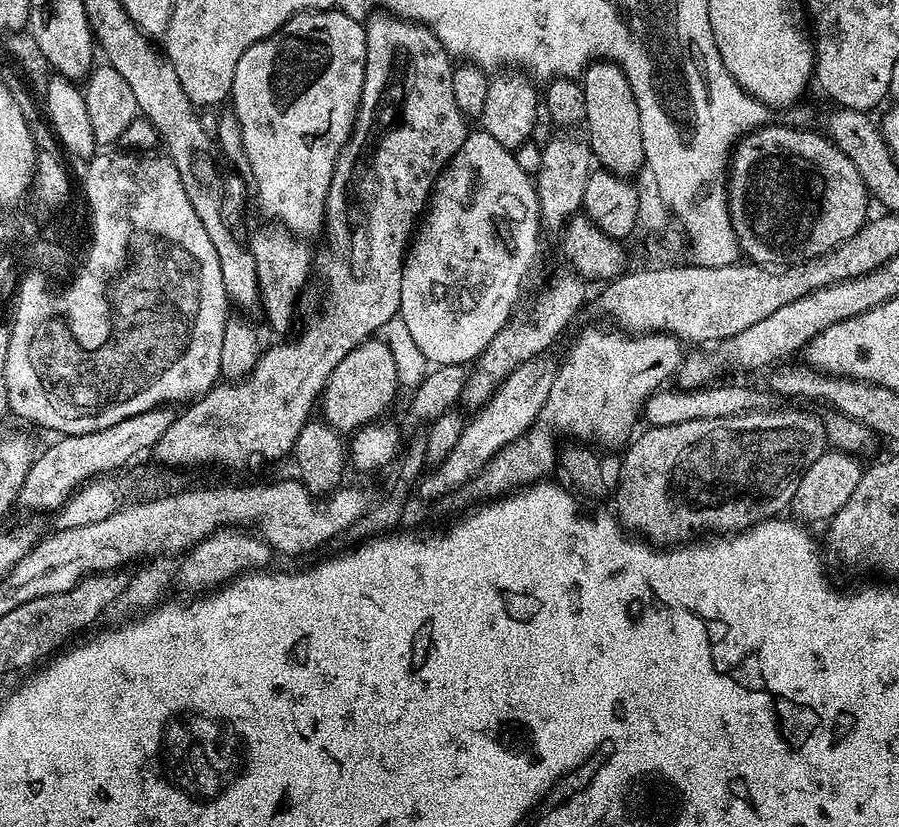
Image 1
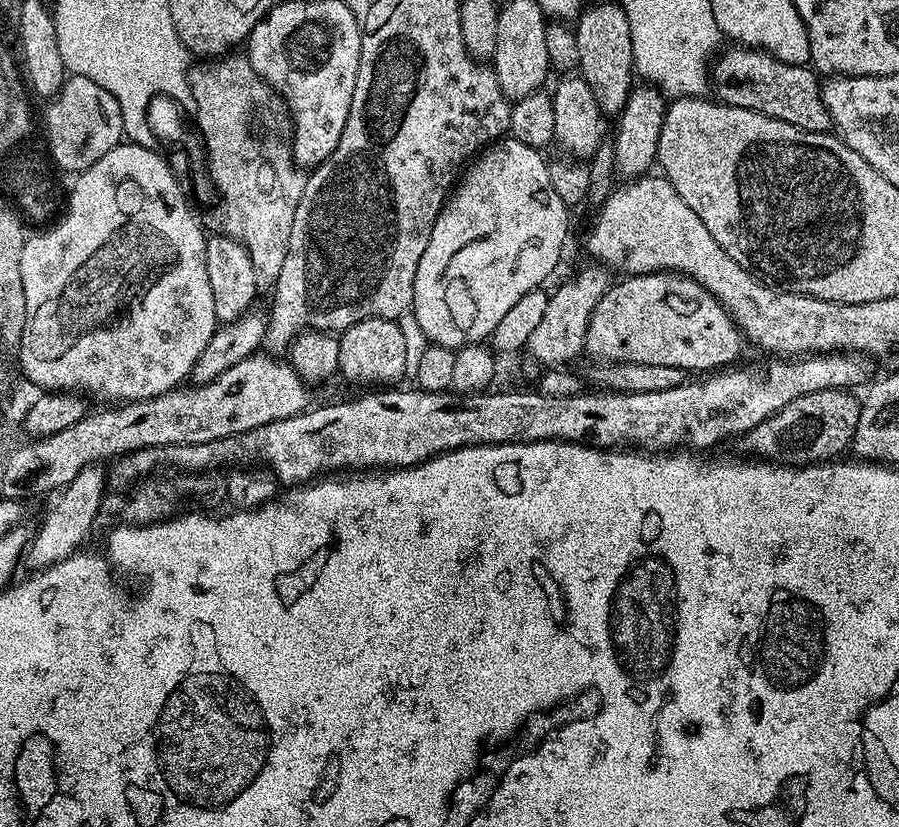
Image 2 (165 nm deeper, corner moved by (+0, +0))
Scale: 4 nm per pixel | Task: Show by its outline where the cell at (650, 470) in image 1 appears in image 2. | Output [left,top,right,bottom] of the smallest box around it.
[742,388,861,466]

